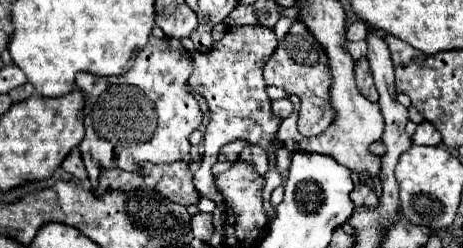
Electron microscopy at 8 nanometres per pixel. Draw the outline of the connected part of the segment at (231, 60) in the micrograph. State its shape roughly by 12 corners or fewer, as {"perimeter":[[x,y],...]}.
{"perimeter":[[229,26],[193,54],[189,86],[211,120],[195,188],[225,206],[211,166],[233,140],[269,148],[263,26]]}

